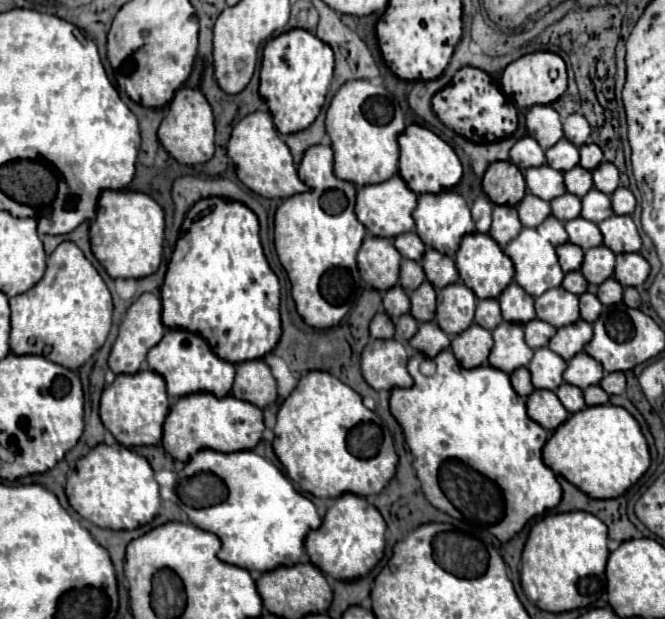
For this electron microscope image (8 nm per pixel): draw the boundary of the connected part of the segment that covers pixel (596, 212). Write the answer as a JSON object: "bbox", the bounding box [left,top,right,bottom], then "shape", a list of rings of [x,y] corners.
{"bbox":[581,189,613,223],"shape":[[[591,189],[585,197],[583,197],[583,211],[581,217],[593,223],[601,223],[603,219],[613,215],[613,207],[611,207],[611,197],[607,193],[601,193],[599,189]]]}

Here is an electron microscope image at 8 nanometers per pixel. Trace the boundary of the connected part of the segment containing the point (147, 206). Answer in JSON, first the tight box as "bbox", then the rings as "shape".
{"bbox":[91,189,165,279],"shape":[[[107,189],[101,193],[97,203],[97,217],[91,223],[91,251],[113,279],[139,279],[155,273],[161,265],[163,239],[165,215],[155,199],[139,191]]]}

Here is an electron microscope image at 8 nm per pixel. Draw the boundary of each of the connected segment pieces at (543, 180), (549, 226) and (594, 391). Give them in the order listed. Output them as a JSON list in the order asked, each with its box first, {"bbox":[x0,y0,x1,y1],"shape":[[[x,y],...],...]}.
[{"bbox":[525,165,567,201],"shape":[[[549,165],[527,169],[525,181],[527,181],[527,189],[545,201],[551,201],[567,191],[563,183],[563,173],[551,169]]]},{"bbox":[537,215,567,245],"shape":[[[549,215],[549,217],[537,227],[537,231],[541,233],[541,237],[549,239],[553,245],[563,245],[563,243],[567,243],[567,231],[565,231],[565,227],[563,227],[563,221],[559,221],[559,219],[553,217],[553,215]]]},{"bbox":[583,385,609,405],"shape":[[[591,385],[583,393],[585,393],[585,403],[587,405],[605,405],[605,403],[609,403],[609,395],[599,385]]]}]

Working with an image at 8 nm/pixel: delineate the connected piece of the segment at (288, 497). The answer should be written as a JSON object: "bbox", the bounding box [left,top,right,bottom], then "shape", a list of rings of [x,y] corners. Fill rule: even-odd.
{"bbox":[177,449,321,573],"shape":[[[201,449],[185,463],[183,471],[211,471],[179,481],[177,495],[189,505],[183,506],[189,521],[221,539],[219,559],[225,563],[261,573],[281,565],[295,565],[305,553],[305,535],[321,525],[313,501],[301,495],[295,483],[281,473],[279,467],[255,451],[219,453],[213,449]]]}

